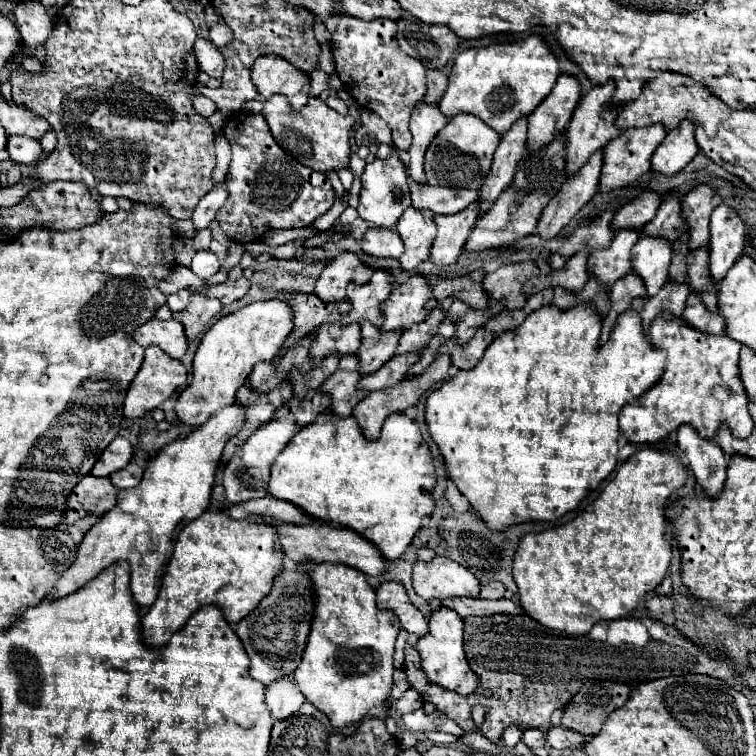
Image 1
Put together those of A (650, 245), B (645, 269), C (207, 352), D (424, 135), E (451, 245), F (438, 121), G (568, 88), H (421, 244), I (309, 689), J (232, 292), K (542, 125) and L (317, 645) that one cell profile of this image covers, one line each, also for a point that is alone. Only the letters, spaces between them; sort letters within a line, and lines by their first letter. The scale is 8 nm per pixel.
A B
C
D F
E
G K
H
I L
J

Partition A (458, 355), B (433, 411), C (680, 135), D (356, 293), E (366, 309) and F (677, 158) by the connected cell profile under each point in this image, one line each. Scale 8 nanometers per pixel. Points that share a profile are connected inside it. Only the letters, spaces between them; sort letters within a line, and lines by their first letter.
A
B
C F
D E

